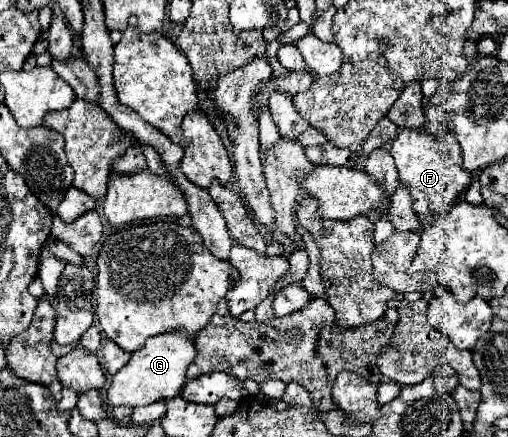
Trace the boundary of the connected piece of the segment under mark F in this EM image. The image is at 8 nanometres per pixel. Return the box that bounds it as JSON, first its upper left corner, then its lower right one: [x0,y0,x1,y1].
[390,128,470,216]

